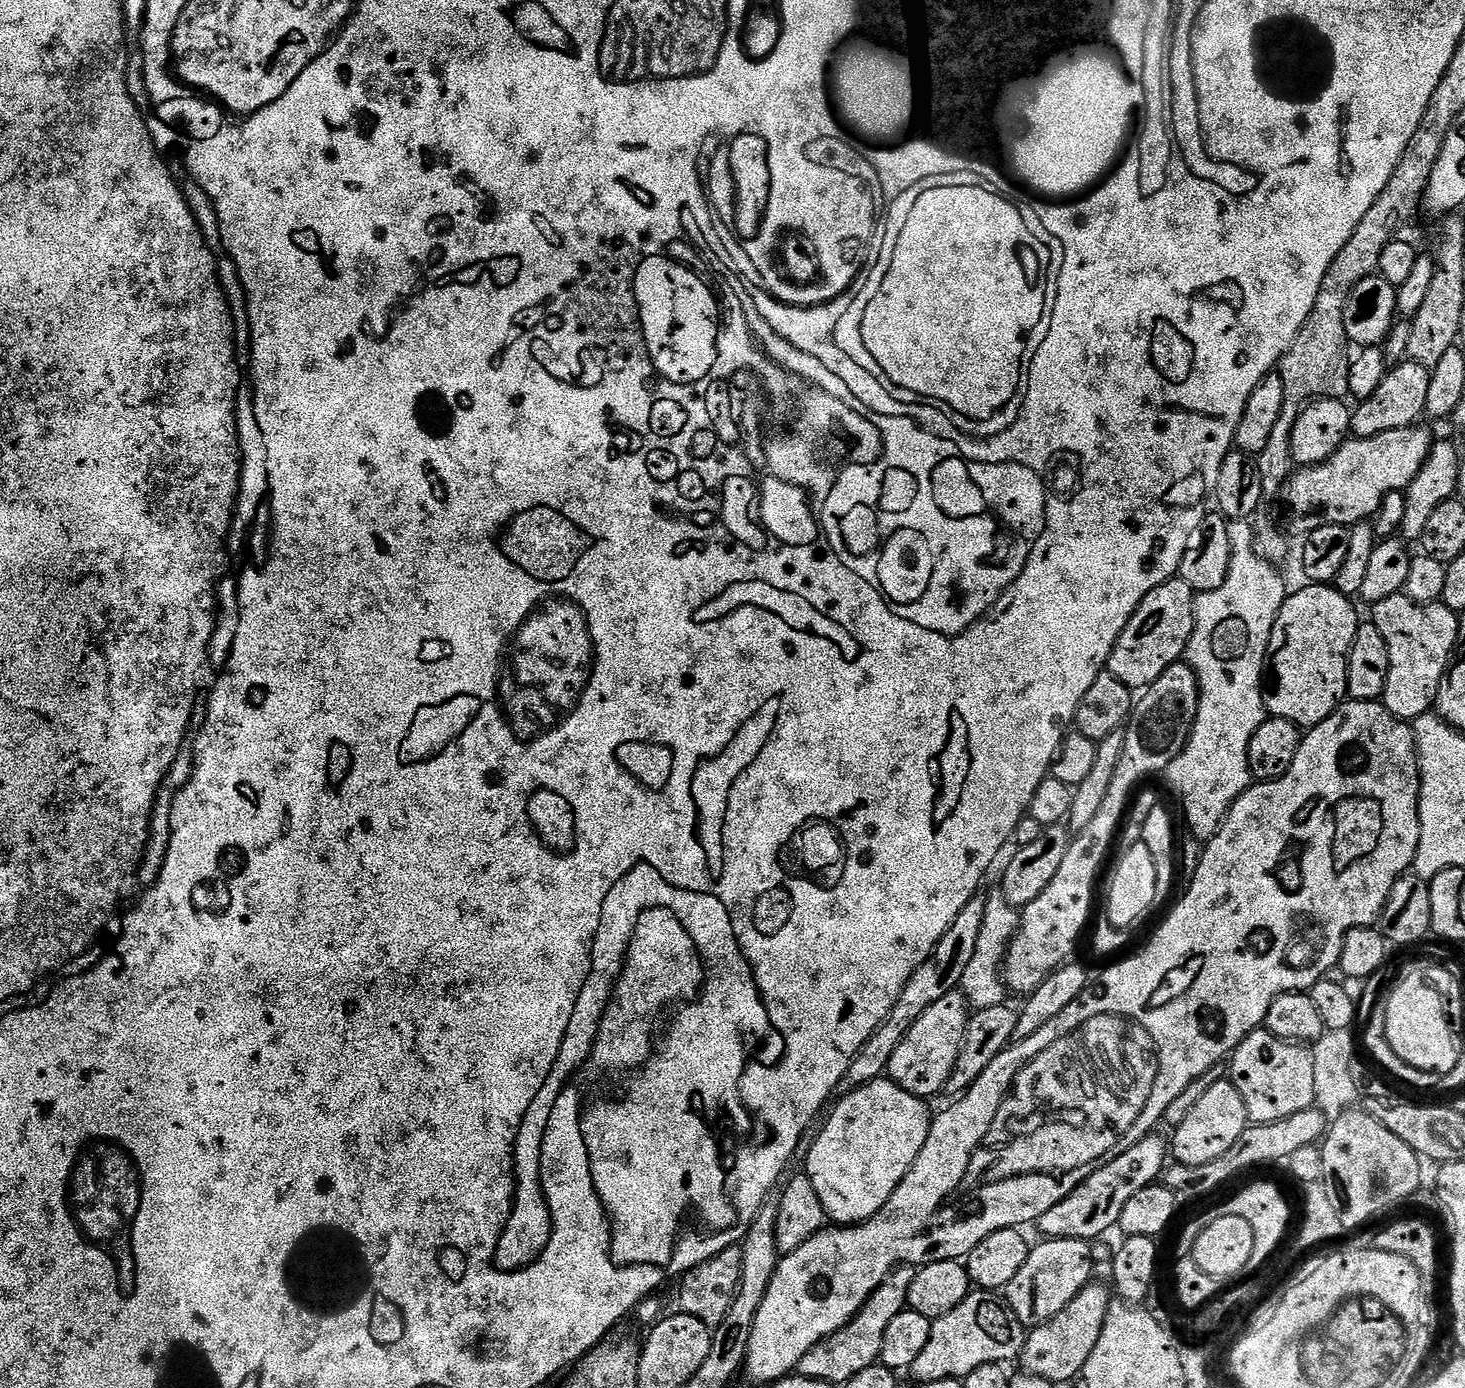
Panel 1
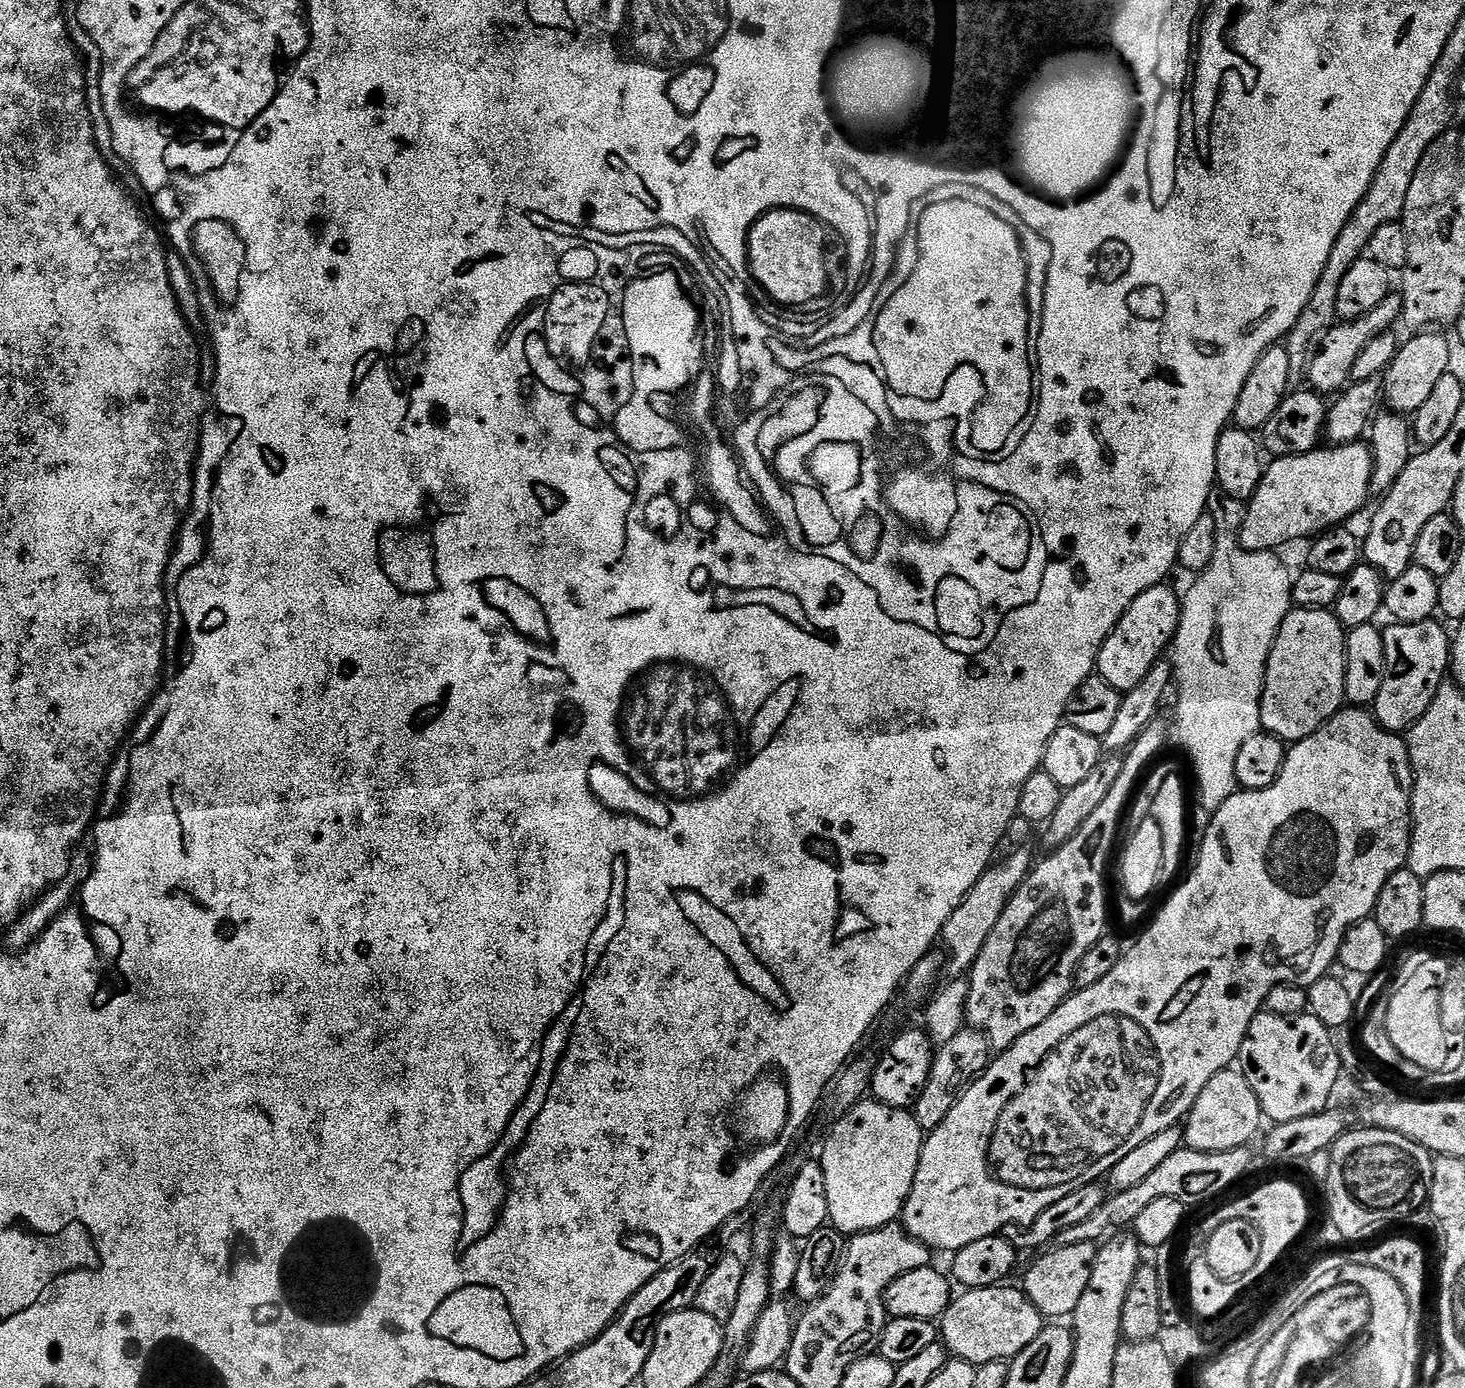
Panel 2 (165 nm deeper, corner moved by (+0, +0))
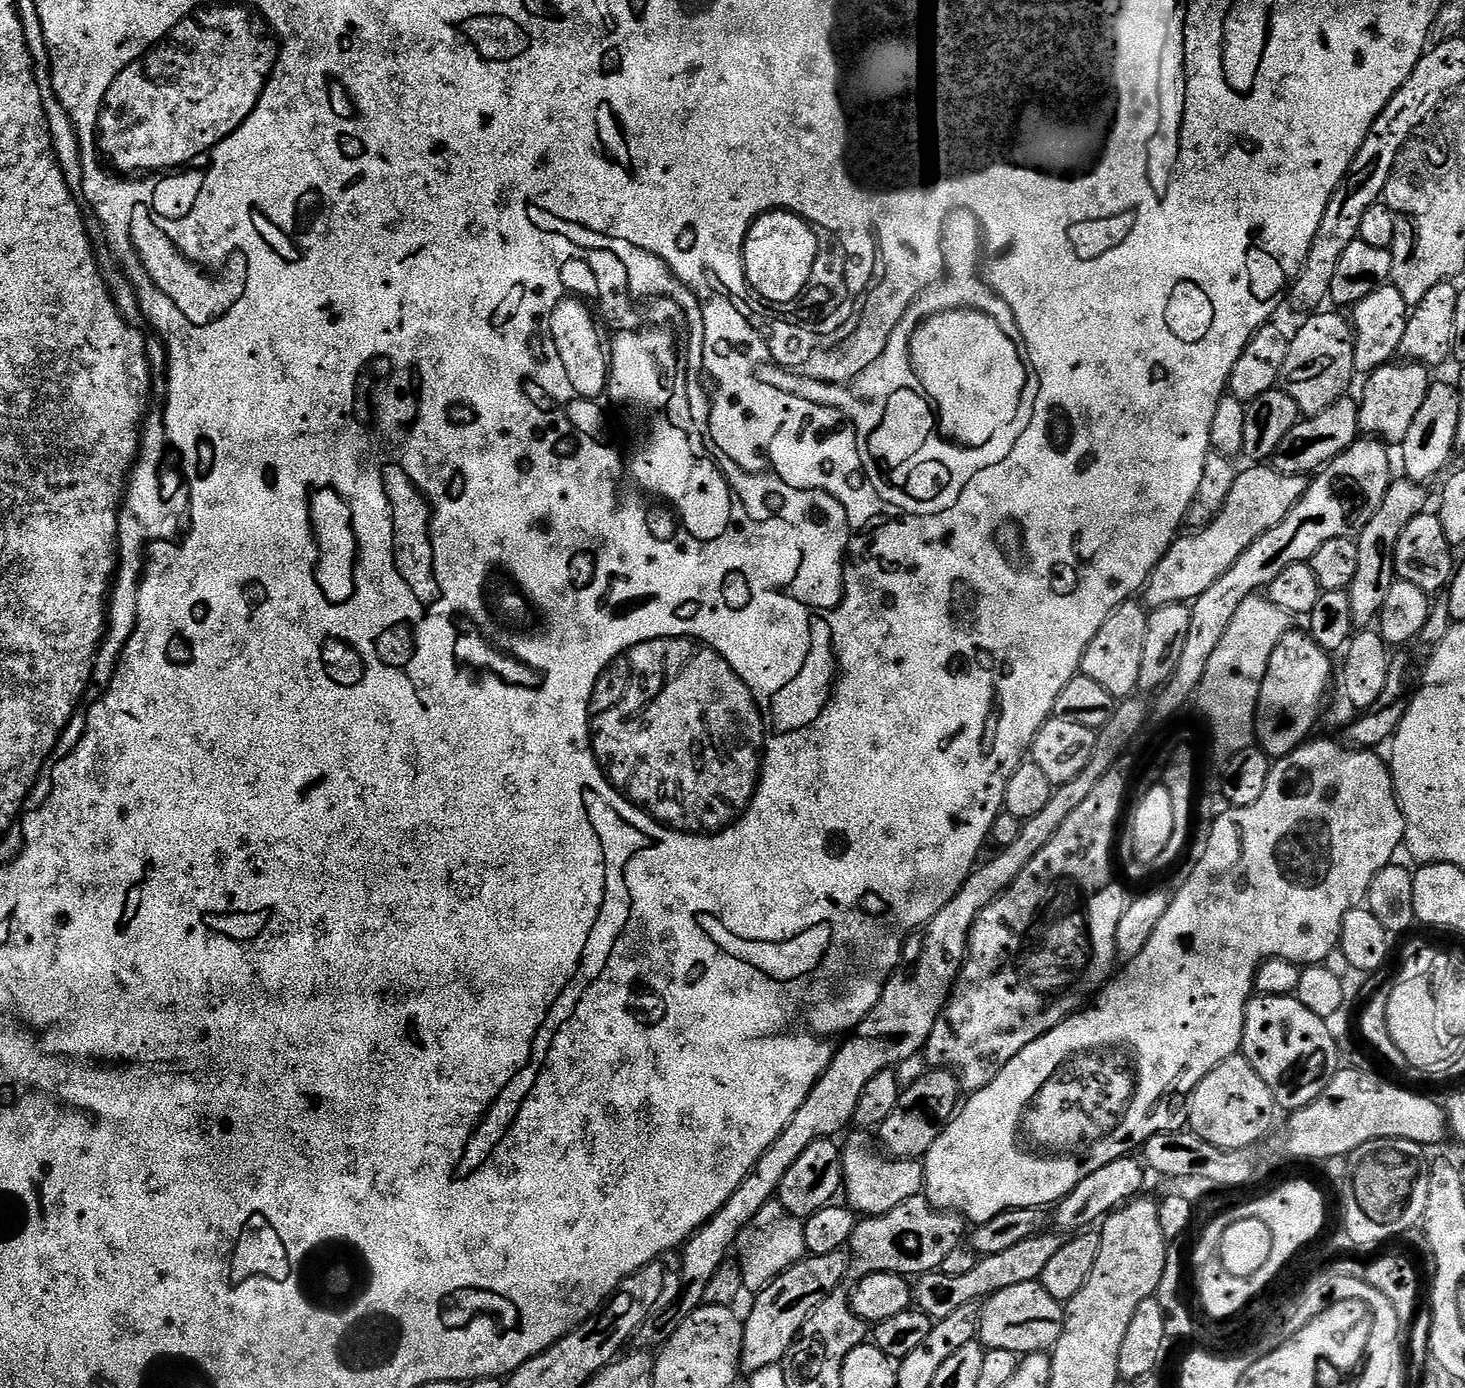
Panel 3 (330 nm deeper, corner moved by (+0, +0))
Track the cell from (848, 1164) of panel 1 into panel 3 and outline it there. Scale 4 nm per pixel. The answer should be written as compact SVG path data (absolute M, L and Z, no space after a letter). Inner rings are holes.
M853 1131L853 1136L842 1144L844 1174L842 1177L842 1196L845 1196L847 1207L861 1217L881 1216L894 1206L902 1206L906 1198L921 1195L924 1190L924 1166L916 1158L889 1158L872 1149L865 1133Z

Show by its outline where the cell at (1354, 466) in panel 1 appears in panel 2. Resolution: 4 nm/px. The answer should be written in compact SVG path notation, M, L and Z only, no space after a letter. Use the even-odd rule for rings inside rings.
M1357 442L1354 444L1338 444L1335 446L1321 446L1315 448L1313 452L1307 452L1304 456L1278 456L1275 457L1265 467L1264 477L1258 486L1258 490L1254 494L1254 498L1247 501L1246 518L1242 522L1242 530L1240 531L1240 547L1250 550L1251 552L1271 552L1280 550L1283 544L1288 544L1291 540L1304 540L1315 537L1317 534L1331 530L1337 526L1348 522L1348 519L1363 506L1367 500L1370 500L1370 478L1372 477L1372 450L1367 443Z

